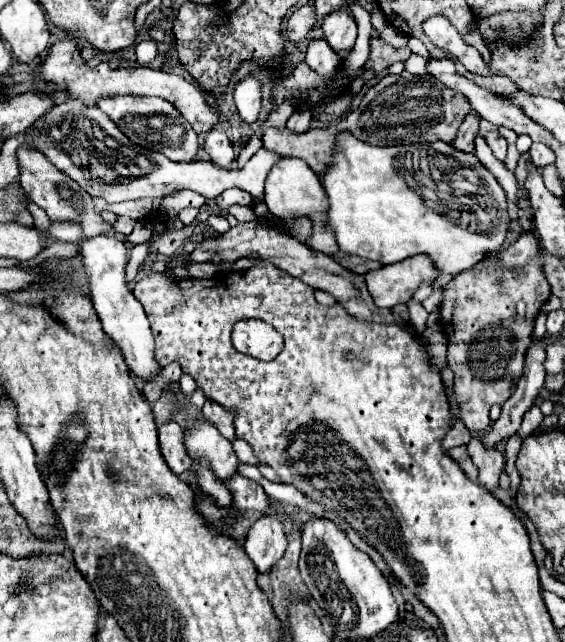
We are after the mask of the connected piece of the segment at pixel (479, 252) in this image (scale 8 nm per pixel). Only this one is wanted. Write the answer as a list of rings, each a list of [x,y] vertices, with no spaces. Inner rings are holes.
[[[342,132],[336,140],[334,164],[322,178],[324,190],[330,198],[328,224],[336,234],[336,242],[342,252],[356,254],[360,258],[378,260],[380,264],[394,264],[398,260],[426,254],[436,264],[438,274],[460,274],[470,270],[480,260],[494,254],[506,236],[509,216],[506,195],[500,184],[490,184],[490,196],[500,210],[500,222],[494,234],[470,232],[458,224],[452,224],[440,212],[424,208],[424,198],[414,188],[408,188],[408,180],[400,176],[400,156],[404,146],[378,148],[360,142],[350,132]]]

